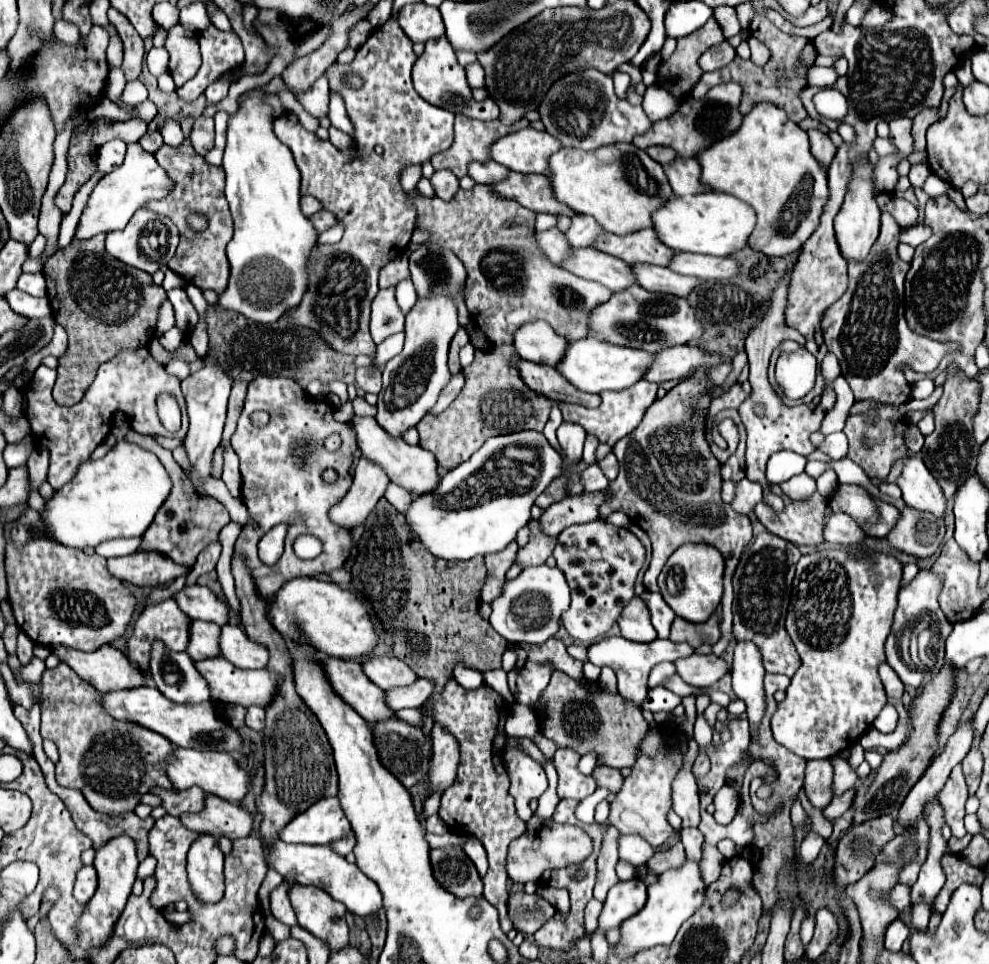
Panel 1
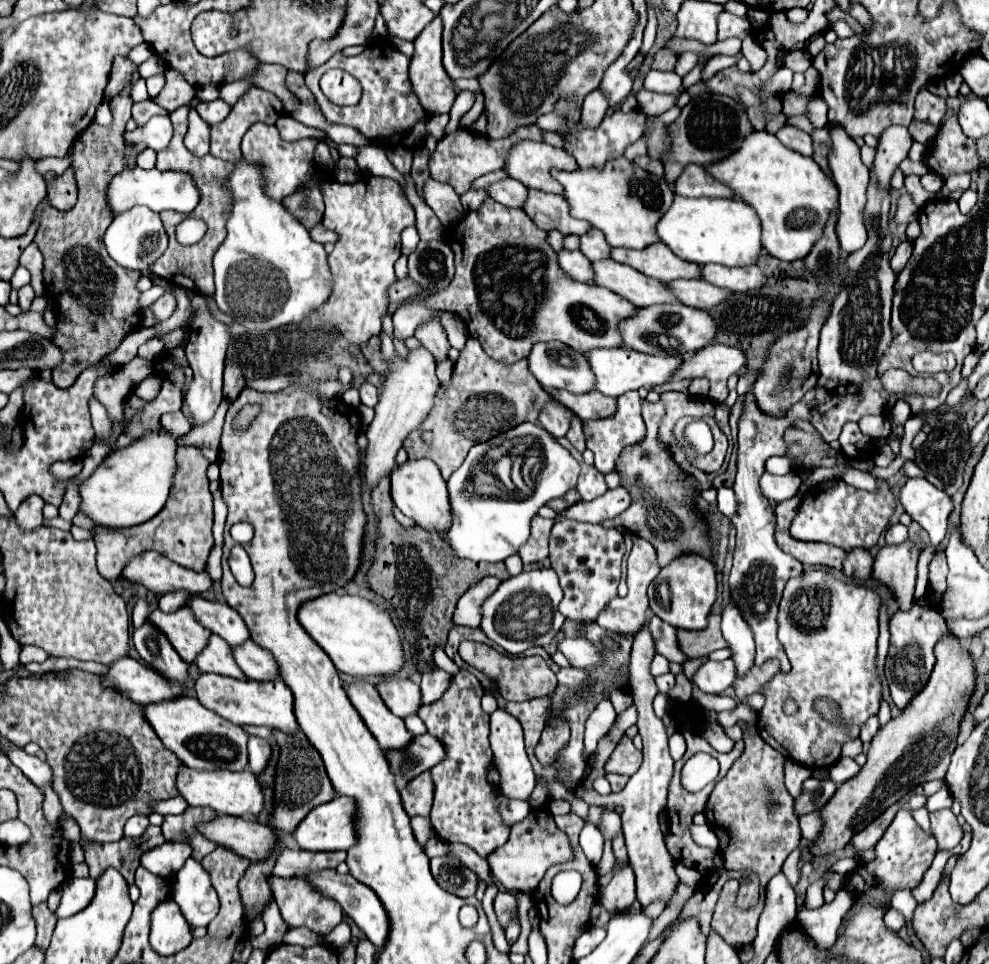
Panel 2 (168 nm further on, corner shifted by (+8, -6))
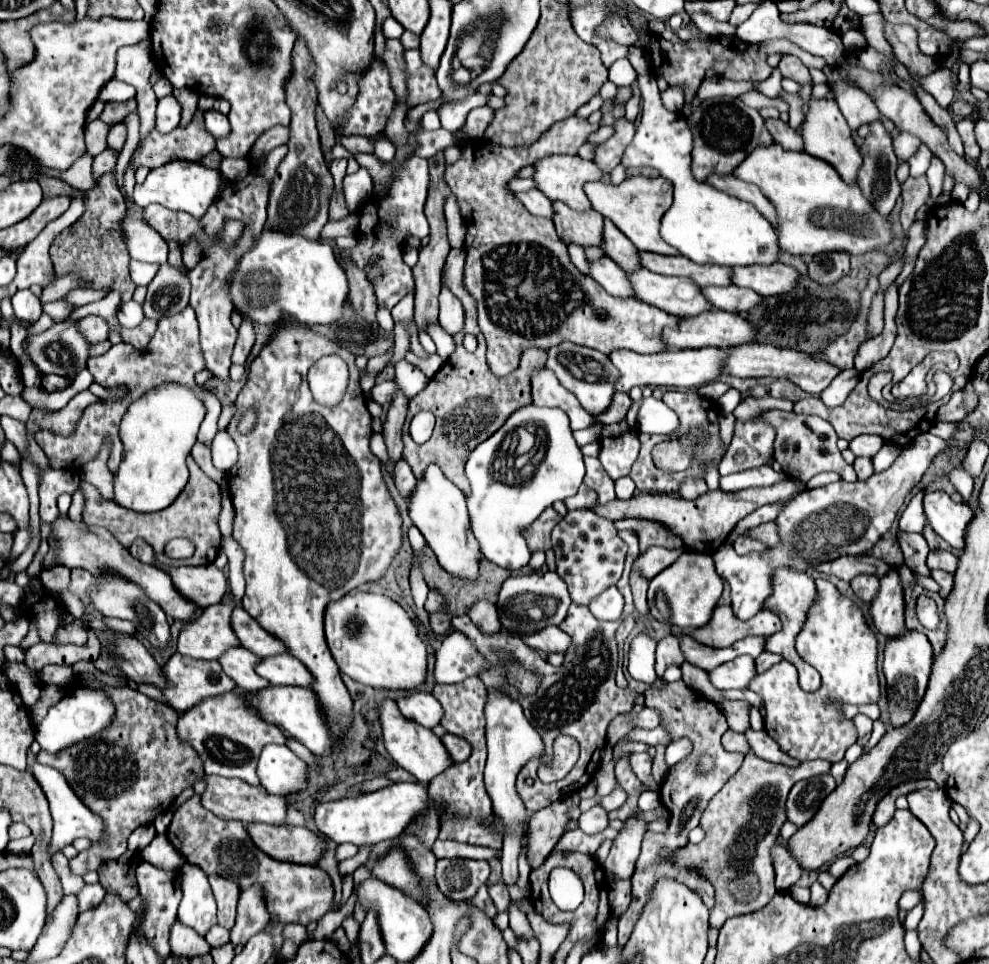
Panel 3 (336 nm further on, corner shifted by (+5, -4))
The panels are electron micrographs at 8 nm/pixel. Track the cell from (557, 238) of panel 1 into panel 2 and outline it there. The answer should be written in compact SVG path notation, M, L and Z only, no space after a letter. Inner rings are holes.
M560 250L558 252L558 264L560 268L574 280L578 282L592 282L592 272L590 272L590 260L586 260L586 256L582 256L582 252L570 252L570 250Z

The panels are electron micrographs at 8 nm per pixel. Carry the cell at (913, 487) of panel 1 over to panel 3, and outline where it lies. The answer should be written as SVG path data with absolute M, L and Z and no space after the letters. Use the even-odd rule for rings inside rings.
M927 492L923 498L925 514L933 530L955 550L965 548L965 532L973 520L973 510L967 504L953 502L945 492Z

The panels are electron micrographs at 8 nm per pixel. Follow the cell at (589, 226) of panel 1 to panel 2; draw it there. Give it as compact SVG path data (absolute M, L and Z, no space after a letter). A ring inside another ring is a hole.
M590 228L586 234L580 236L580 250L590 262L610 258L610 246L606 244L606 238L602 236L602 232L594 228Z

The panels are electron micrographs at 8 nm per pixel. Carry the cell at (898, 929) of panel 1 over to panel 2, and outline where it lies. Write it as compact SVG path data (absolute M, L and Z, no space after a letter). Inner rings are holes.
M890 908L890 910L886 912L886 916L884 916L884 924L886 924L888 930L898 932L898 930L904 926L904 916L900 916L900 912L896 912L896 910Z

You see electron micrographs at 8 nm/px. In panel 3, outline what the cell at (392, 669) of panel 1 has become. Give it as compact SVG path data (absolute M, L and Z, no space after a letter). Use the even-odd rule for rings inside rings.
M413 692L407 698L397 700L397 706L409 720L415 720L425 728L435 728L443 720L443 706L431 694Z

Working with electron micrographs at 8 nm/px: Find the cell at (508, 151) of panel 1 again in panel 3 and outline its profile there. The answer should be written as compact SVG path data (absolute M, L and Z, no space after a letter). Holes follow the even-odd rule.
M549 156L541 162L535 162L535 182L545 196L553 202L561 200L573 210L587 212L591 202L583 192L585 182L601 180L607 174L589 160L579 156Z

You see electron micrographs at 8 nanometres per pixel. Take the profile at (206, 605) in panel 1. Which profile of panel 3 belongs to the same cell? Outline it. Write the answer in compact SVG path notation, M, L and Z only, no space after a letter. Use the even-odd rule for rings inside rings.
M237 606L233 610L231 622L233 622L233 630L235 630L237 638L241 640L241 646L251 650L259 658L269 658L269 656L287 652L285 644L279 638L275 638L273 634L269 634L267 630L263 630L261 624L257 620L253 620L241 606Z

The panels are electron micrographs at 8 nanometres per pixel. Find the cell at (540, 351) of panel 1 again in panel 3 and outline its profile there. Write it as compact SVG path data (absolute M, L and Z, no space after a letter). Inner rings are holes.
M563 342L561 346L549 348L549 358L547 364L555 376L559 378L559 382L571 392L575 394L575 398L581 402L581 406L595 418L599 414L603 414L613 400L615 394L615 382L619 380L619 370L613 366L613 362L609 360L607 354L587 348L587 346L577 346L573 342Z

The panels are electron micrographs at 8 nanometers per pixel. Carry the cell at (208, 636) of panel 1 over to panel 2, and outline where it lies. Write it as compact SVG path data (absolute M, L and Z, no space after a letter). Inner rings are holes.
M216 634L210 636L208 644L194 658L194 664L202 672L214 672L214 674L232 676L232 678L246 678L242 676L242 670L234 664L234 658L230 658L230 646Z

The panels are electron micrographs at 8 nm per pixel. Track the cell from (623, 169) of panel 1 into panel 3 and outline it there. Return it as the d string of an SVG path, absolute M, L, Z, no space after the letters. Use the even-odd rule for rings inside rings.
M635 176L623 180L619 186L613 186L609 180L601 182L587 182L585 184L585 194L591 202L591 206L603 214L605 218L613 220L613 224L639 248L645 252L655 252L655 254L667 254L667 256L677 256L679 252L665 244L663 238L659 236L659 224L663 214L669 210L673 204L673 184L659 176L659 178L645 178L645 176Z

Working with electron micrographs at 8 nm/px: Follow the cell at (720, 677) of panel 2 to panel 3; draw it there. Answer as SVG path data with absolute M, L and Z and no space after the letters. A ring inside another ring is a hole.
M739 656L731 662L725 662L709 672L709 680L719 690L731 690L749 688L749 682L757 676L755 660L751 656Z

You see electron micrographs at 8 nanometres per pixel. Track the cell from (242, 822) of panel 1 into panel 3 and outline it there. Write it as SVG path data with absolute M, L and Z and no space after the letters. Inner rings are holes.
M255 824L247 826L247 830L265 854L283 862L317 864L327 850L327 842L321 836L301 826Z

